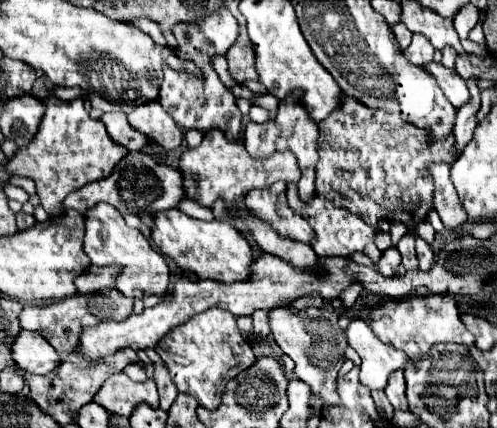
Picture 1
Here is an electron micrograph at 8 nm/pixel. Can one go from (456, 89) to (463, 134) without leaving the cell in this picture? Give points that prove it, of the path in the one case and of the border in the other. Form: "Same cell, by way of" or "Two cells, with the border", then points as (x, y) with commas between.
Two cells, with the border (457, 110), (470, 100), (470, 92), (466, 80)

